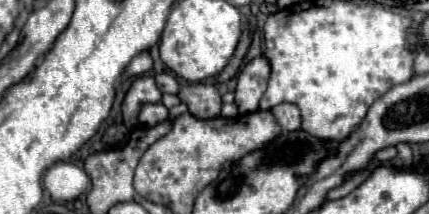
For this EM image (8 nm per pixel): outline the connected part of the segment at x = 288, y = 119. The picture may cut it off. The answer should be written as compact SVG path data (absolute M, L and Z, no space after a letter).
M287 102L277 104L275 108L271 108L271 112L285 132L293 132L293 130L301 128L301 112L295 104L287 104Z

